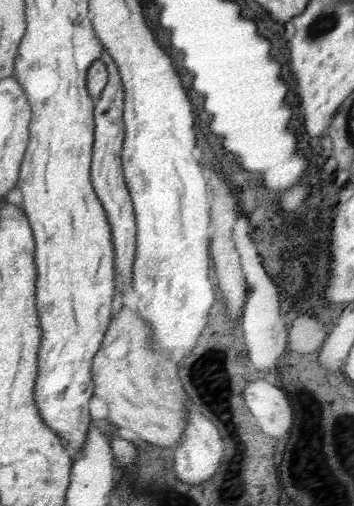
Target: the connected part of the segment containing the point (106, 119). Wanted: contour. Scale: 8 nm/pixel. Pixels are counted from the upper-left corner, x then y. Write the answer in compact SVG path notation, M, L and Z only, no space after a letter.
M102 46L101 60L104 62L109 77L102 90L98 102L95 102L94 120L95 133L92 151L92 160L90 167L90 178L92 178L92 186L98 200L102 202L106 216L108 216L108 224L112 230L112 242L114 244L114 262L116 292L118 296L123 296L130 291L132 284L133 262L136 254L136 214L134 214L134 206L132 206L132 198L130 190L126 186L124 180L124 170L122 166L122 141L124 141L124 86L122 86L122 78L116 67L116 62Z

